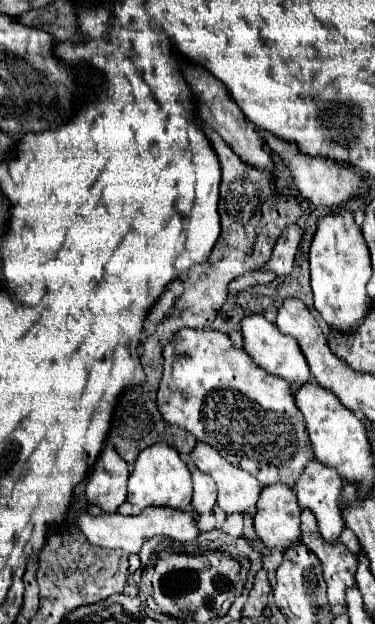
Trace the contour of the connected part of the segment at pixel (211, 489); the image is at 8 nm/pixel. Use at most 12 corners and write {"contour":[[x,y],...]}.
{"contour":[[192,470],[192,508],[200,514],[212,512],[216,484],[200,470]]}

